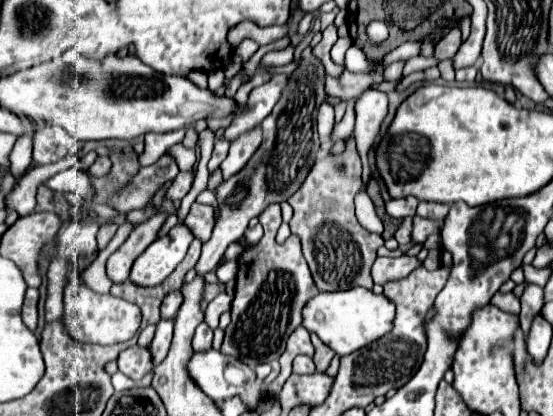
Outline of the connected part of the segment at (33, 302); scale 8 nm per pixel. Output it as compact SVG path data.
M28 289L26 291L26 299L24 299L24 307L22 307L22 319L28 325L28 329L36 329L38 325L38 289Z

